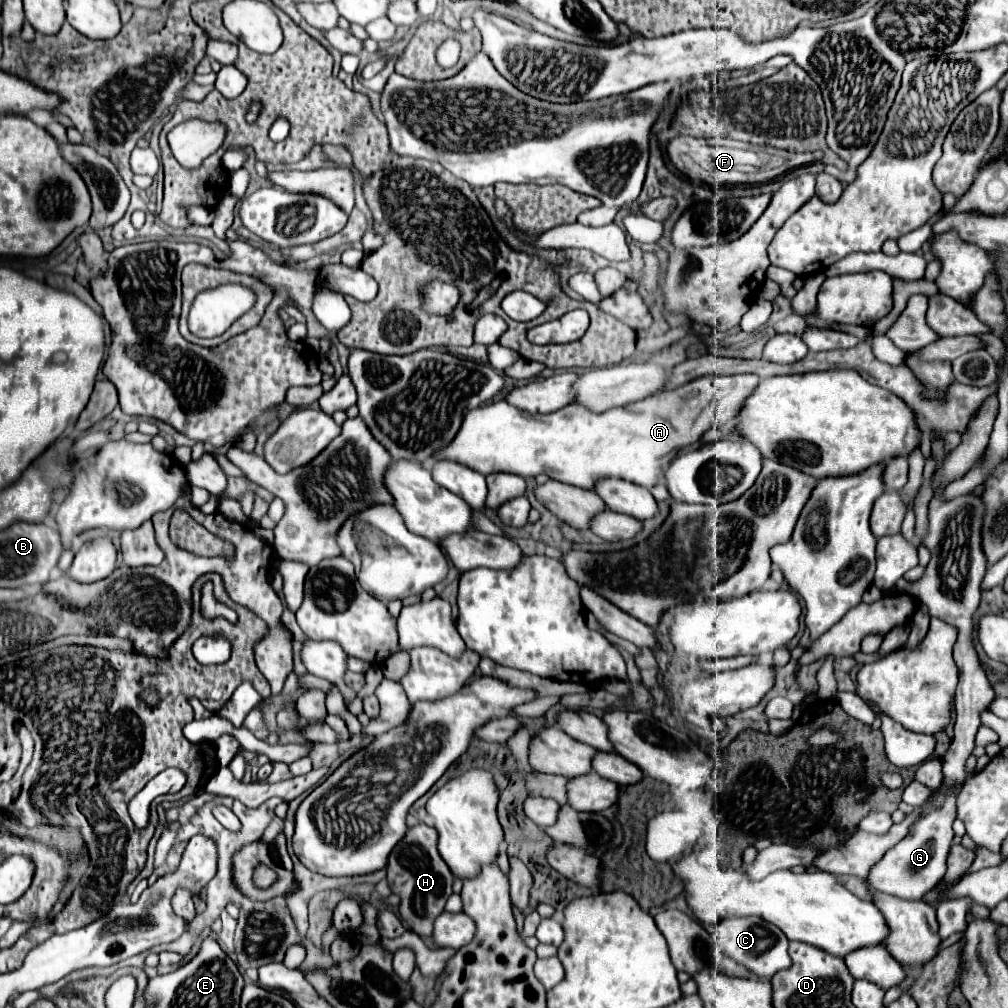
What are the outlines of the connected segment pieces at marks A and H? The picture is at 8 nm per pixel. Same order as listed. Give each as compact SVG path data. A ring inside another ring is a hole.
M756 374L702 376L680 388L664 390L600 414L580 406L564 406L550 412L548 422L510 404L492 402L490 406L484 404L466 412L456 438L438 450L432 460L452 460L484 476L492 472L508 472L522 478L548 474L554 480L588 490L604 476L624 478L650 488L658 480L662 458L686 444L698 442L712 426L730 422L758 382Z
M416 824L408 828L404 838L390 852L388 868L386 868L388 886L394 894L400 896L398 912L402 920L410 926L412 932L416 932L422 938L432 934L432 924L436 916L444 912L444 904L452 894L454 876L446 866L446 862L442 860L442 856L438 854L436 842L438 842L436 828L426 824Z

